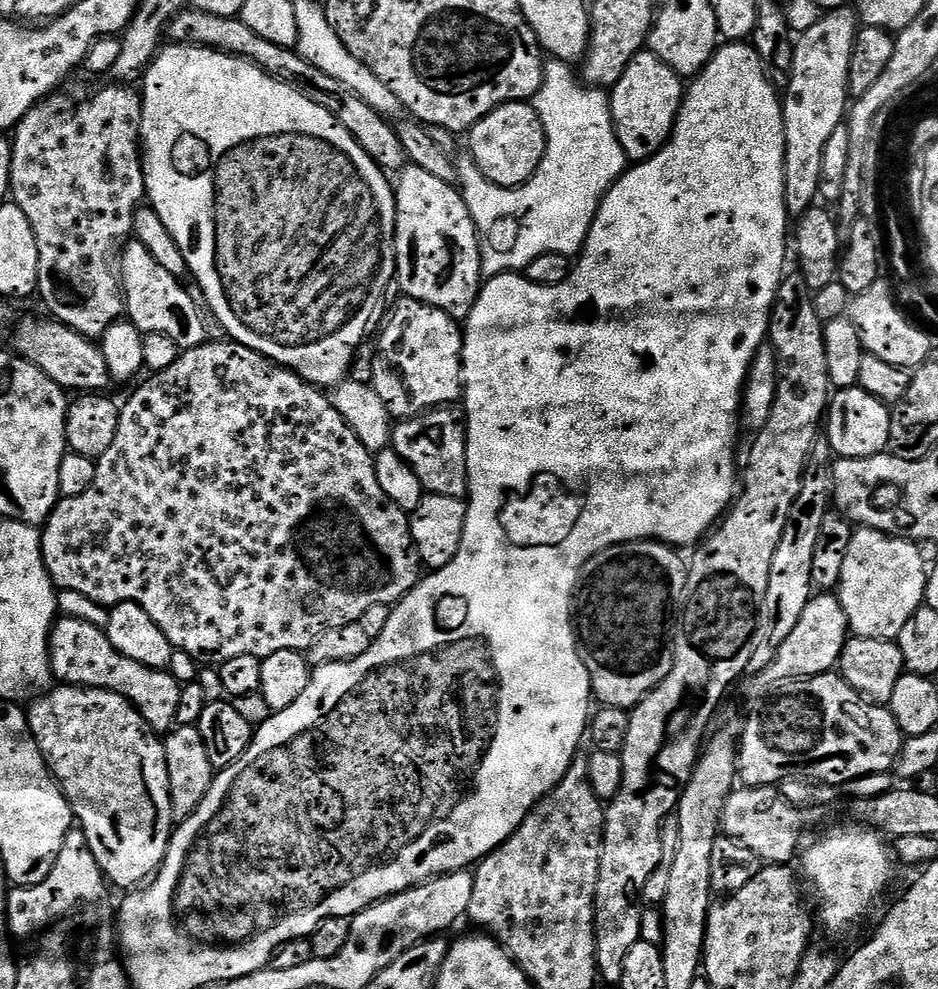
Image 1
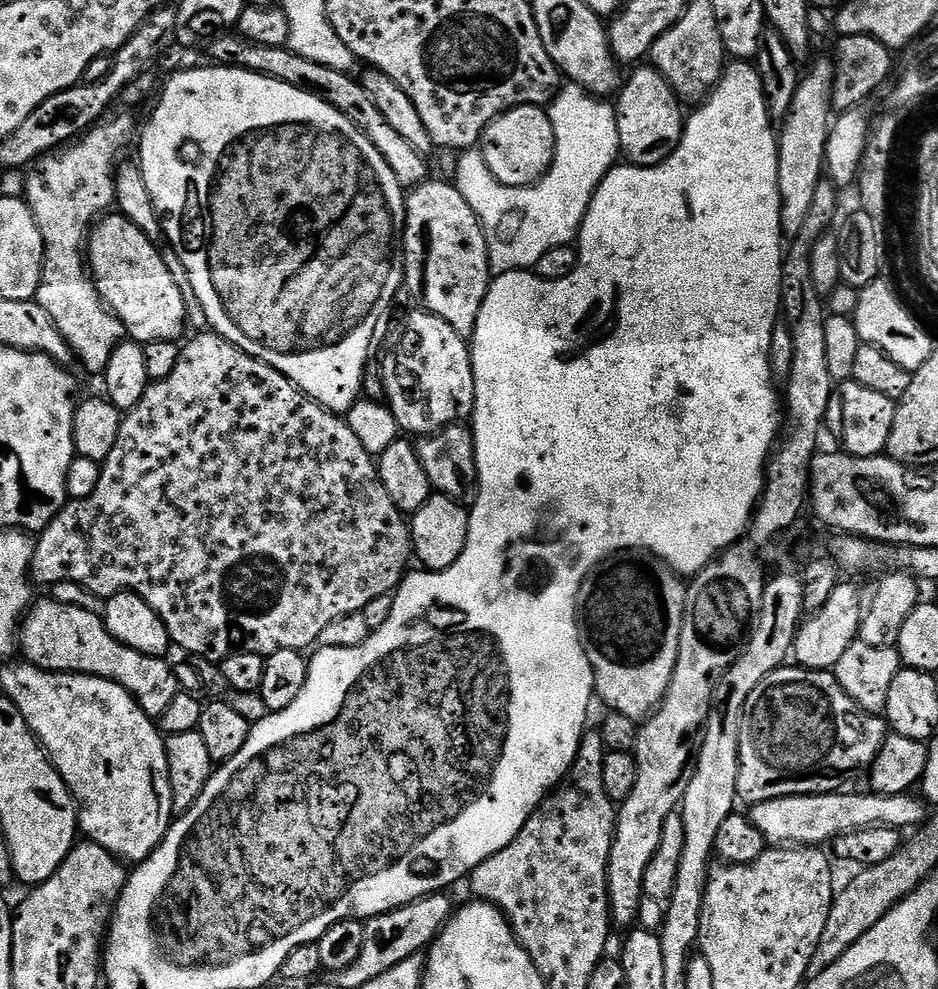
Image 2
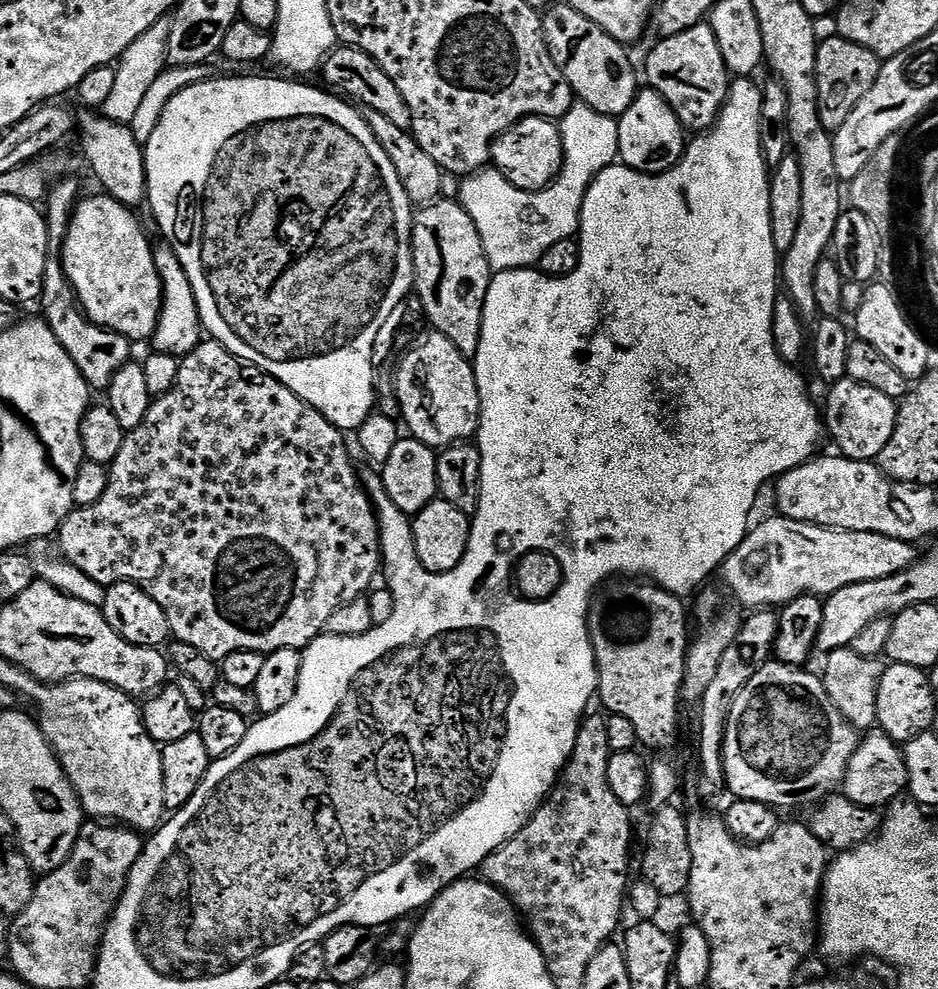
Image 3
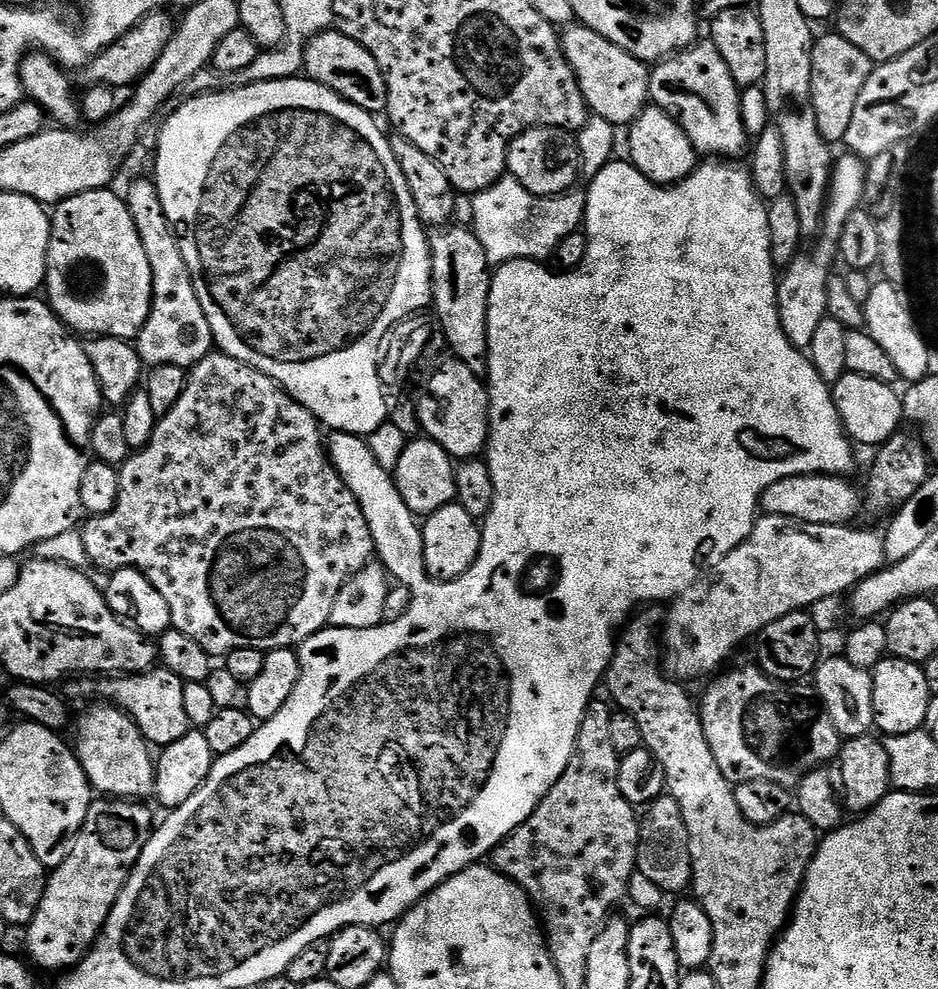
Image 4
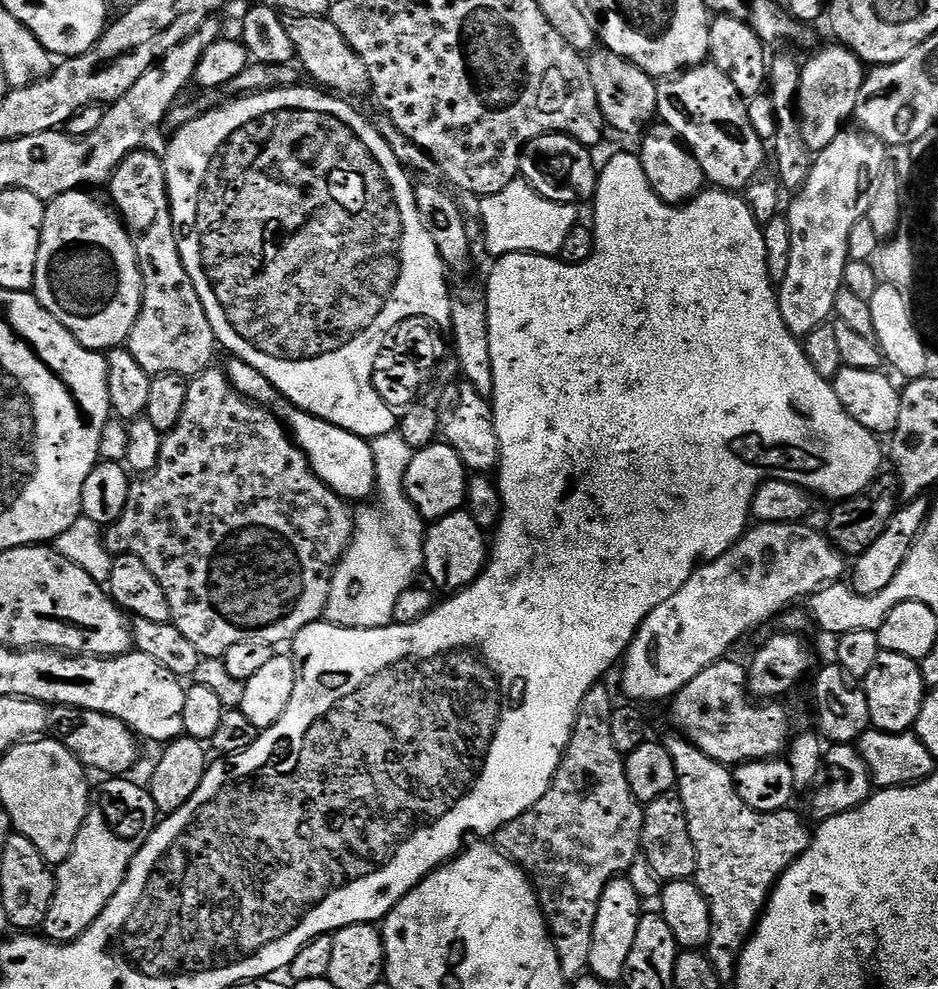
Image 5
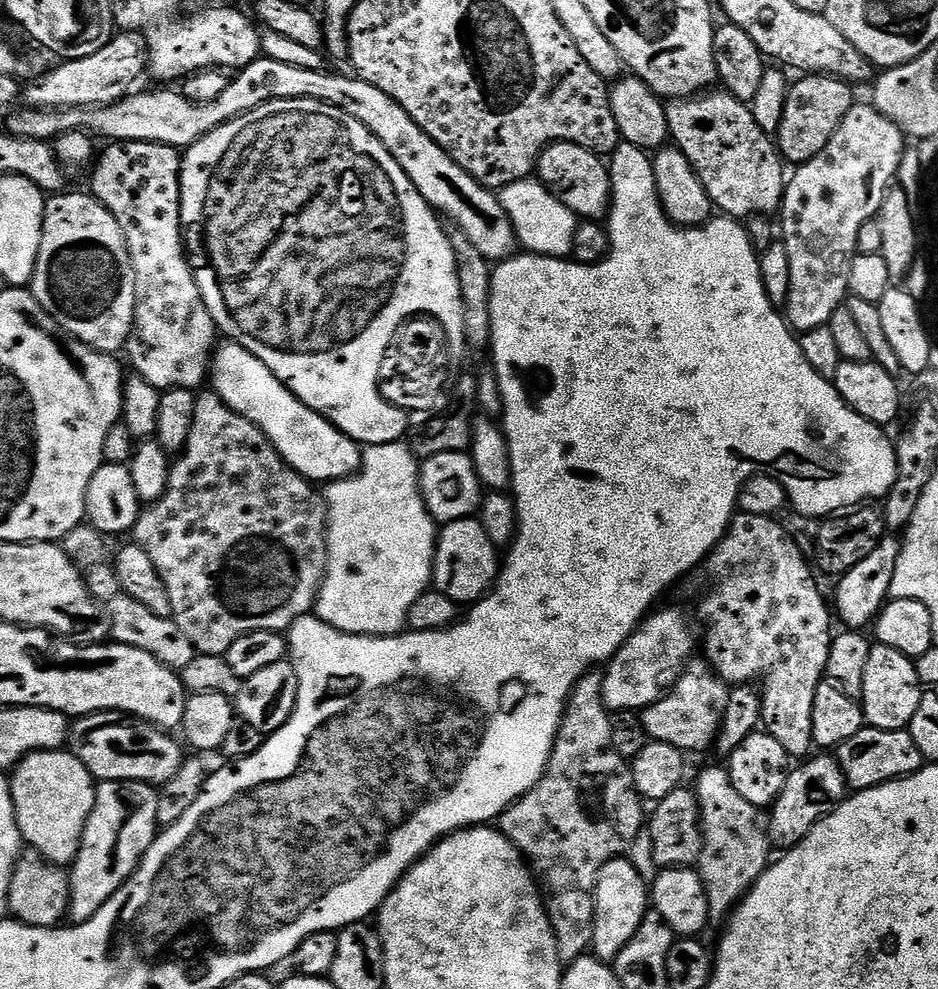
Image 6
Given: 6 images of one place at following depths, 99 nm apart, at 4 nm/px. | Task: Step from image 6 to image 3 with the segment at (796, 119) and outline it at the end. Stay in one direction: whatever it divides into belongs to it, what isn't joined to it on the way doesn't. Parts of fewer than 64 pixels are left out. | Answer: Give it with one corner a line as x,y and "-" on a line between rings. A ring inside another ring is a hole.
831,34
816,45
816,85
818,86
818,118
822,118
822,126
830,133
837,132
850,118
854,106
866,98
870,86
880,73
881,57
875,56
866,46
858,46
858,42
850,42
839,34

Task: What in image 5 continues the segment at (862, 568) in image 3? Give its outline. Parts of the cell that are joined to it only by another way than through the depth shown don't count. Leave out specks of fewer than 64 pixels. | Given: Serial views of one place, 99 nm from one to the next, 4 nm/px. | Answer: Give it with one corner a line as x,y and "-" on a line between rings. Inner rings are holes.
804,522
795,524
762,524
757,523
755,526
749,527
744,535
736,541
733,548
726,554
722,554
716,560
710,560
700,565
694,570
694,574
690,574
690,578
686,582
686,586
682,586
682,590
678,590
678,594
674,594
674,598
666,598
666,602
662,602
662,606
658,606
647,616
642,622
642,626
636,631
636,636
632,640
632,645
628,647
627,652
622,657
622,669
624,673
620,676
620,688
629,696
629,701
639,702
641,705
652,704
655,700
671,701
682,690
682,686
686,686
686,682
694,682
694,678
698,674
702,674
702,670
706,670
706,666
717,664
719,660
725,659
729,655
728,652
747,632
752,632
755,628
760,628
767,622
771,616
779,617
785,610
791,609
795,600
809,598
815,595
821,588
836,581
843,581
846,576
846,557
843,552
839,552
837,548
832,547
827,535
823,531
815,532
809,525

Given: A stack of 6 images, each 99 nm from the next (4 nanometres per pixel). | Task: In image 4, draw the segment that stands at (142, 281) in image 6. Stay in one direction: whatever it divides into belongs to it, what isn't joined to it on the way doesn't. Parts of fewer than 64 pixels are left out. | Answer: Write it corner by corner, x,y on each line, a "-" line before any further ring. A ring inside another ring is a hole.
151,179
134,181
128,188
126,203
134,218
138,238
142,238
146,258
150,258
152,275
152,309
134,347
145,365
152,368
182,366
190,370
213,351
214,341
206,310
202,310
202,302
198,302
198,290
194,290
192,285
186,258
182,258
180,242
172,233
166,210
162,210
162,198

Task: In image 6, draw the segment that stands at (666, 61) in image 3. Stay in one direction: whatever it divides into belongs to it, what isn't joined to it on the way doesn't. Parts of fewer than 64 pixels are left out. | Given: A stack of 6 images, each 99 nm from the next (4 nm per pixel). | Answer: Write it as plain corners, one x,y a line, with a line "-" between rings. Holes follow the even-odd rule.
708,90
699,98
673,100
667,105
667,110
669,137
674,141
675,147
680,148
686,158
690,158
690,166
694,166
702,186
706,186
706,194
710,194
713,209
733,218
763,216
779,209
784,202
786,164
773,137
766,131
765,125
757,120
749,105
735,100
726,91

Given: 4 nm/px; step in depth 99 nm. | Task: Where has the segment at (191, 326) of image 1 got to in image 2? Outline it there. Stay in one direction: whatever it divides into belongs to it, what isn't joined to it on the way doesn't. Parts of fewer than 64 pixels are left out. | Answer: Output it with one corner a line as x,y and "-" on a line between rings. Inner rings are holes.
119,214
105,215
88,234
86,259
98,294
122,322
125,333
141,346
159,340
179,341
188,316
185,289
182,284
180,289
156,247
134,222

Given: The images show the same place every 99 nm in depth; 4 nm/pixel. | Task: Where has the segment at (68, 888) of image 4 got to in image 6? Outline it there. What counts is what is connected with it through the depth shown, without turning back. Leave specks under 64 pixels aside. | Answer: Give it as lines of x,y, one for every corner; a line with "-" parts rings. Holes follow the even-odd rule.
102,780
96,785
94,810
86,822
86,830
82,834
82,846
75,860
70,865
70,906
67,919
73,925
84,924
127,882
140,866
140,860
148,853
148,847
154,843
158,835
158,802
157,789
150,784
139,784
137,780

